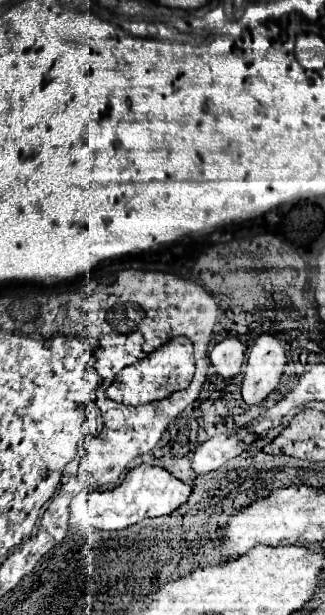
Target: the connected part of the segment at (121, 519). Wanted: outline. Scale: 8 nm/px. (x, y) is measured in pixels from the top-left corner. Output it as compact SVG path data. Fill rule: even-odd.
M142 464L138 468L132 468L118 488L106 490L106 492L90 492L88 521L94 528L100 528L100 530L124 530L144 518L156 518L162 514L170 514L172 510L176 510L188 500L190 492L192 488L180 482L178 478L174 478L168 470Z

